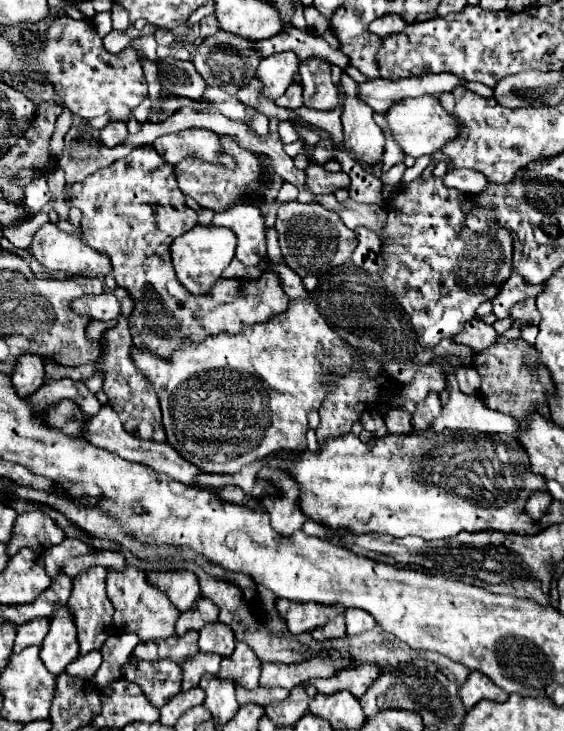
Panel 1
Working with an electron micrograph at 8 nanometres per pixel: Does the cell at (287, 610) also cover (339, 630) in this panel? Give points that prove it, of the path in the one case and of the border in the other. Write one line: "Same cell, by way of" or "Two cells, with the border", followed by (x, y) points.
Two cells, with the border (311, 632), (315, 631), (318, 627), (323, 627), (326, 623), (332, 622), (338, 615), (344, 614)

